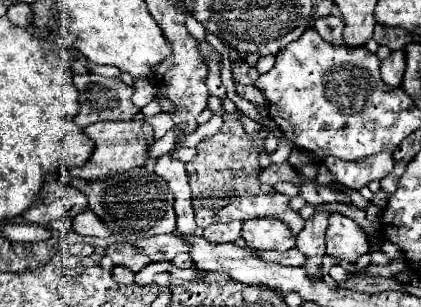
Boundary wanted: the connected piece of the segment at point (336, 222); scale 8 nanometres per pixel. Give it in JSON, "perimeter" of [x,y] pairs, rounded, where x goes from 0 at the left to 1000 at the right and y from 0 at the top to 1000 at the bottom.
{"perimeter":[[[784,694],[774,752],[774,831],[846,857],[846,844],[874,818],[874,772],[846,733],[846,720],[812,694]]]}

